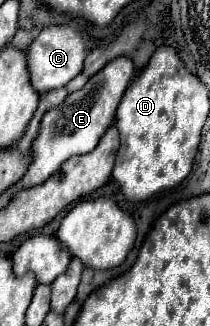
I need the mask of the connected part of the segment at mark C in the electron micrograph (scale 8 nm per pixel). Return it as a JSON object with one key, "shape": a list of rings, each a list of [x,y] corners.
{"shape":[[[51,25],[51,27],[41,29],[39,35],[27,47],[27,69],[29,69],[33,89],[43,95],[53,89],[65,87],[73,77],[81,73],[85,55],[87,55],[85,45],[75,29],[67,25]]]}

